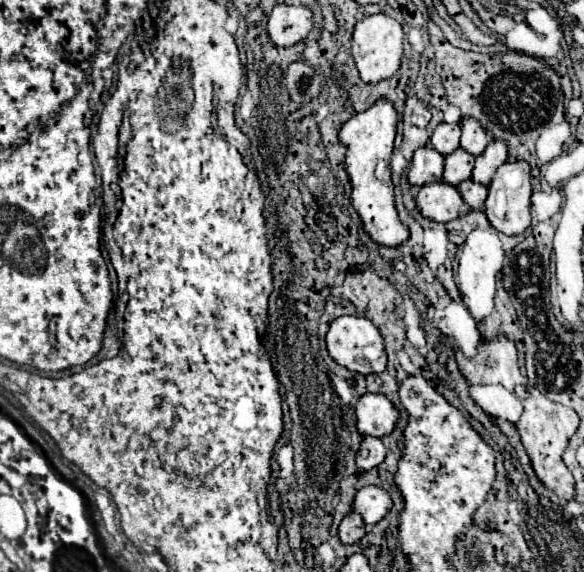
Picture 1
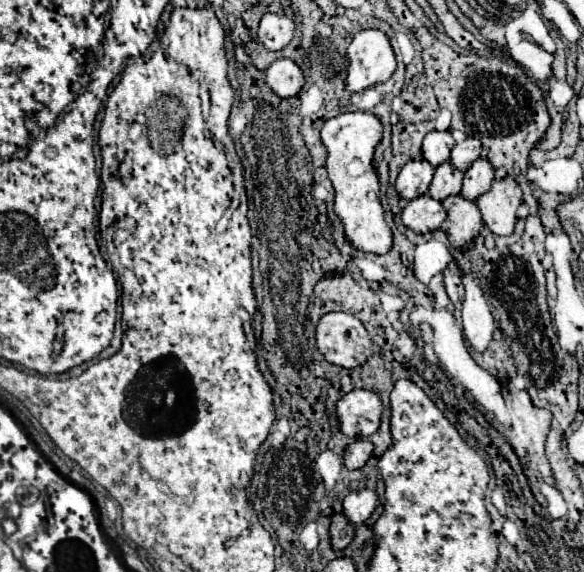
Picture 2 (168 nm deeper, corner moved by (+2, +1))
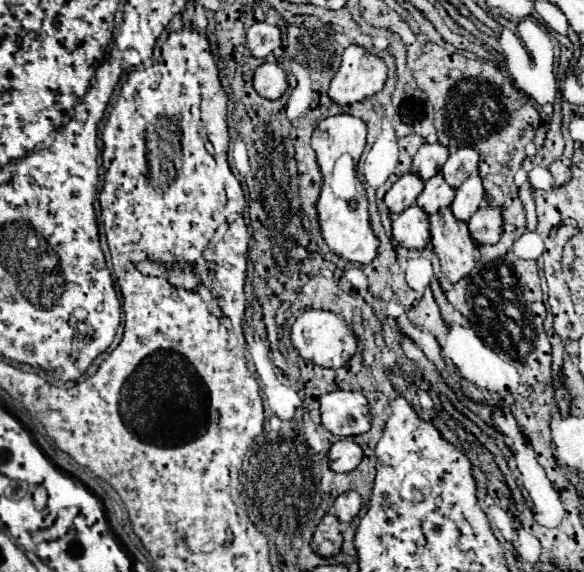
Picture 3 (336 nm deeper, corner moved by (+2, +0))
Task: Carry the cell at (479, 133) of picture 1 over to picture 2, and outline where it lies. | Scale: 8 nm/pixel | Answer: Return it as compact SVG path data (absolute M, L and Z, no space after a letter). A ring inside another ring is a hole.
M468 137L468 139L464 139L464 141L460 141L460 143L454 145L450 163L452 163L456 169L466 171L466 169L472 165L472 161L476 161L476 159L480 157L480 151L482 151L480 139Z

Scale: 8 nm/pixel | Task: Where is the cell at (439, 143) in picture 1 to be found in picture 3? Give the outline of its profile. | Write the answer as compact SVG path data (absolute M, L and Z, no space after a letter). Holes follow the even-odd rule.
M422 144L422 148L414 156L414 168L416 174L426 182L432 176L440 174L440 168L448 160L448 150L444 146L436 144Z

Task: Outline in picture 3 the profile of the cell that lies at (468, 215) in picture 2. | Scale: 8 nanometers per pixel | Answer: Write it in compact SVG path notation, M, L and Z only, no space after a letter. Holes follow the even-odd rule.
M450 208L430 216L430 244L440 258L442 272L450 284L456 284L476 266L476 244L466 222L458 222Z

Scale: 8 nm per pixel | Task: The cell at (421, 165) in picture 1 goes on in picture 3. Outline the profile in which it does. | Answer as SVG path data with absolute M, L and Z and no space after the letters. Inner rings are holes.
M408 172L400 176L398 182L392 184L392 188L384 196L384 204L392 214L400 214L416 202L422 190L424 190L424 182L420 180L420 176Z

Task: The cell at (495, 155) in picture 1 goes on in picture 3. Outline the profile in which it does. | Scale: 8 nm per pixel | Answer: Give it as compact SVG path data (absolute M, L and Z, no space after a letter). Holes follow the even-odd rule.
M474 172L472 176L468 176L468 180L462 184L462 190L456 190L456 198L452 202L452 214L456 216L456 220L468 222L470 216L482 206L484 202L484 188L482 188L482 180L480 176Z

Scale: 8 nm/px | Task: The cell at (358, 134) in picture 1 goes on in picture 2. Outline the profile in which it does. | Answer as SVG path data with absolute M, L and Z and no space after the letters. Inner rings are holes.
M342 113L328 119L322 127L322 141L328 149L328 177L334 185L334 211L344 223L348 241L362 251L384 255L392 247L392 229L384 219L384 207L380 201L380 179L374 167L374 153L382 141L382 121L374 113Z

